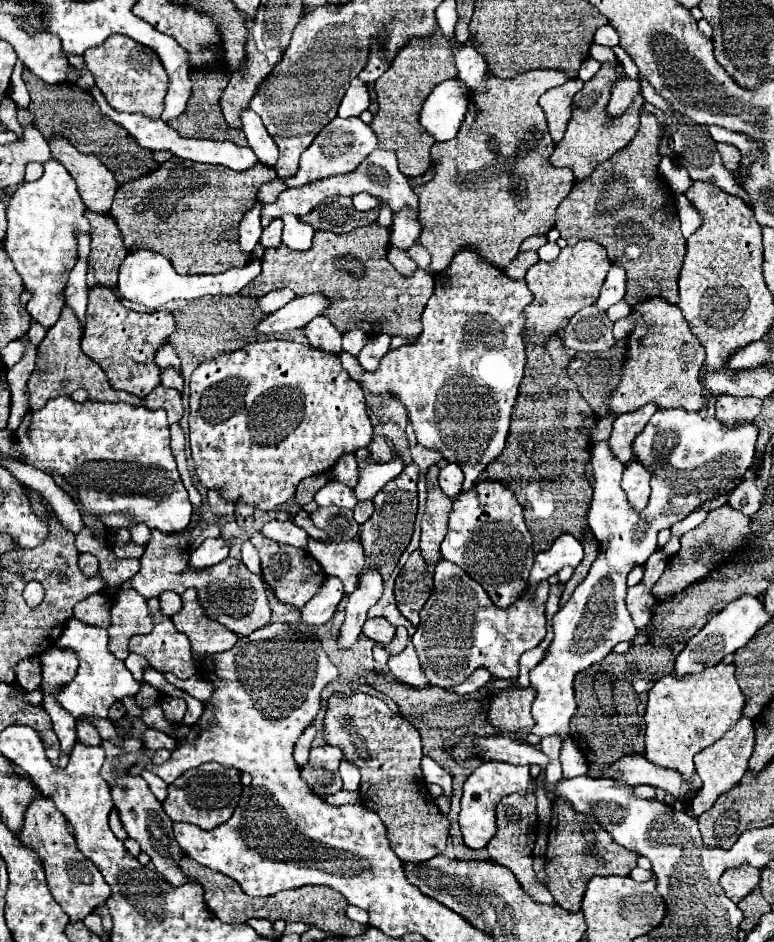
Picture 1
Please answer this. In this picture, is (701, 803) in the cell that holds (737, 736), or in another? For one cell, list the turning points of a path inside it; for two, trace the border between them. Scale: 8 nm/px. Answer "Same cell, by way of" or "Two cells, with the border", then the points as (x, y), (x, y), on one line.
Same cell, by way of (718, 765)

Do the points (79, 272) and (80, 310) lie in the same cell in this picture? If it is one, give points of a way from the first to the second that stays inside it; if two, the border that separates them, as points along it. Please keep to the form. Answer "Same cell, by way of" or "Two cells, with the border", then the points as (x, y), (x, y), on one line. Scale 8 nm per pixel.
Same cell, by way of (80, 291)

